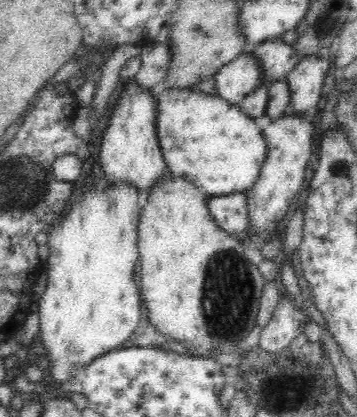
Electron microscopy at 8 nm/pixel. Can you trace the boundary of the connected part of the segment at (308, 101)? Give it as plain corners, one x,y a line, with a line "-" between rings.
304,56
289,71
286,77
290,88
287,114
314,114
318,100
324,94
322,86
328,65
328,60
320,56

